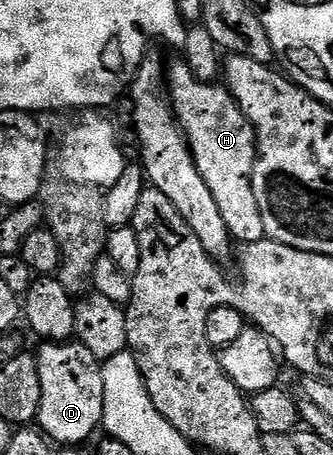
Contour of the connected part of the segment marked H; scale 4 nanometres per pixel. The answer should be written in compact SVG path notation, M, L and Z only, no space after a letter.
M185 60L169 63L168 66L168 98L176 115L176 121L182 127L190 143L190 155L194 158L200 176L208 184L208 192L212 192L212 200L216 200L216 208L220 208L220 216L224 216L224 224L228 224L231 239L239 243L258 242L266 237L264 219L260 216L260 204L256 204L256 196L252 188L254 165L258 159L258 137L252 123L246 120L238 101L230 94L225 85L202 82L193 74L192 68Z

